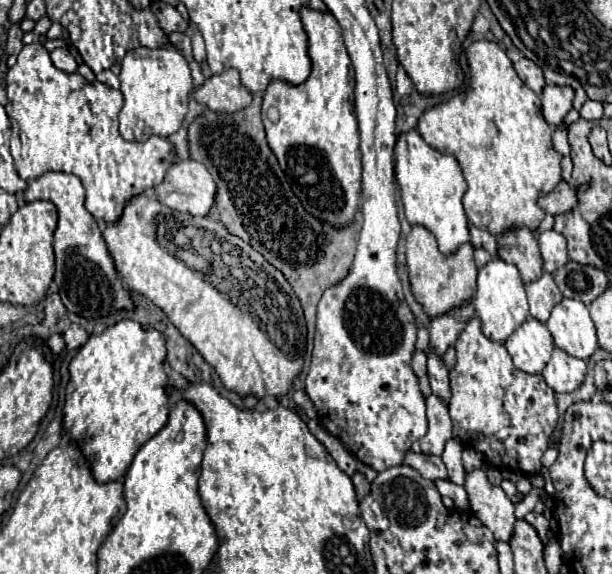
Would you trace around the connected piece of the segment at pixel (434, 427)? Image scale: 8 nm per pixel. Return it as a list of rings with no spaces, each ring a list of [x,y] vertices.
[[[437,395],[427,397],[427,419],[429,431],[425,437],[413,443],[413,451],[427,455],[441,455],[445,443],[453,439],[453,427],[449,419],[449,409],[441,399],[437,399]]]

